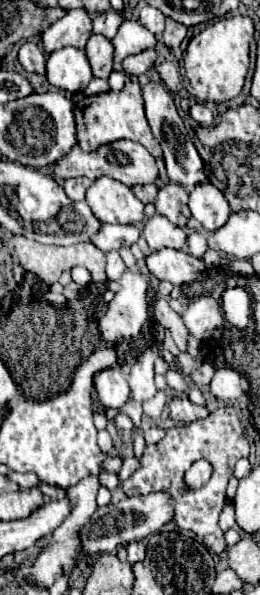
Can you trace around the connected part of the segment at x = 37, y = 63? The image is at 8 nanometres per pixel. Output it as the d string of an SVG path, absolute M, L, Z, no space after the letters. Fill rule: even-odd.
M23 43L19 47L17 59L27 73L45 75L45 53L35 43Z

